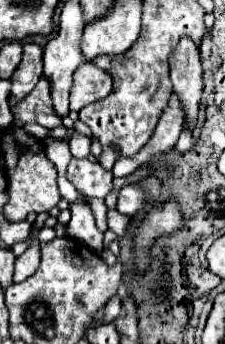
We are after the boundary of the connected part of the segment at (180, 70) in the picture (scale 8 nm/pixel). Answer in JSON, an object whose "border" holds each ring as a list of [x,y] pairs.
{"border":[[[181,39],[169,55],[171,67],[171,83],[173,91],[181,97],[185,109],[185,121],[189,121],[189,129],[197,123],[197,109],[203,91],[203,67],[199,57],[199,47],[191,43],[191,39]]]}

